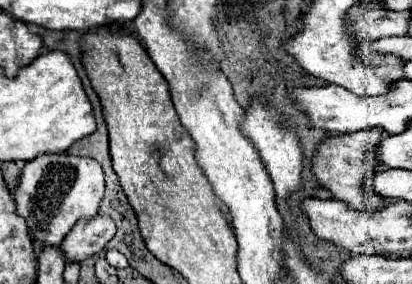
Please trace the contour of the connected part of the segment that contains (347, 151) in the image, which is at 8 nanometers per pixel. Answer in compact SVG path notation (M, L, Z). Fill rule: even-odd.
M376 127L370 131L338 135L338 137L332 137L332 141L324 141L324 145L320 145L320 153L316 153L312 159L312 167L314 167L318 181L328 191L332 191L336 199L346 201L354 209L374 209L374 211L384 209L388 201L380 195L368 193L366 189L366 181L374 177L376 173L380 173L380 167L382 167L380 159L370 155L370 149L376 149L384 137L386 137L386 131Z

